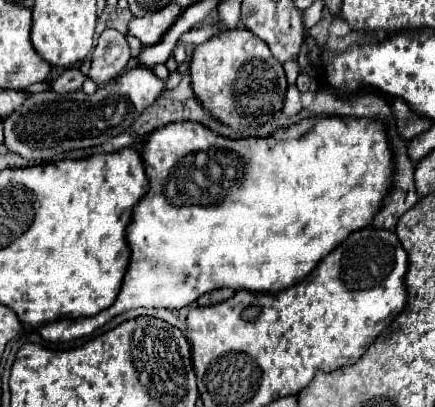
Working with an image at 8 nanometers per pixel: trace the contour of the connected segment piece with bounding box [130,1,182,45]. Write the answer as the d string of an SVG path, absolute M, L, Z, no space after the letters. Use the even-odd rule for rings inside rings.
M170 3L164 9L130 21L130 35L138 37L144 45L156 45L166 35L168 27L176 23L176 17L182 13L178 3Z

